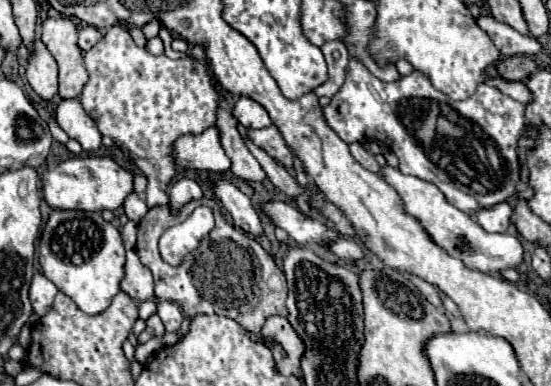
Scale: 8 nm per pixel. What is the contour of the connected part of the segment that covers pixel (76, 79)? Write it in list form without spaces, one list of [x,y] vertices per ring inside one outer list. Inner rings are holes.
[[[46,18],[42,22],[42,42],[54,56],[60,68],[60,90],[62,98],[80,96],[88,74],[82,66],[82,50],[76,44],[78,30],[70,18]]]

